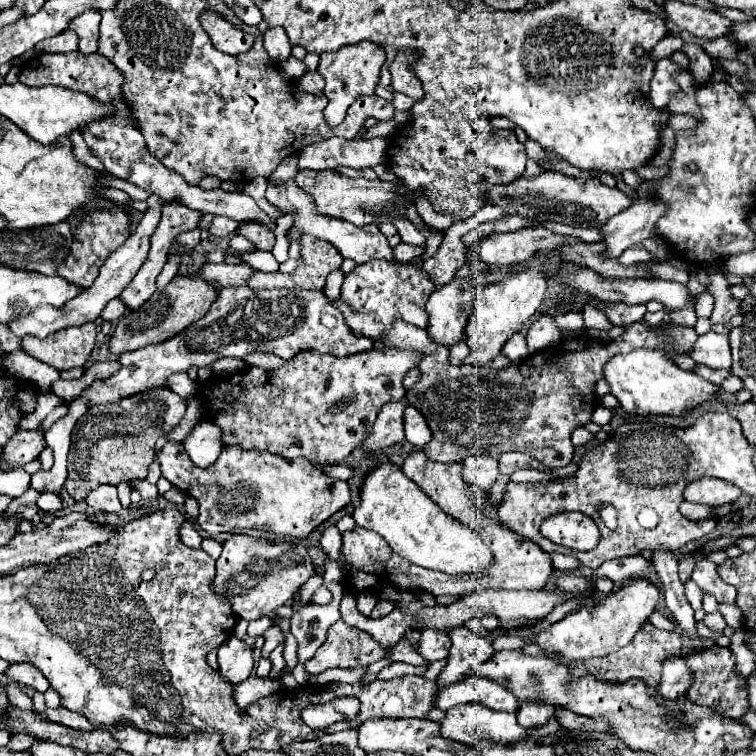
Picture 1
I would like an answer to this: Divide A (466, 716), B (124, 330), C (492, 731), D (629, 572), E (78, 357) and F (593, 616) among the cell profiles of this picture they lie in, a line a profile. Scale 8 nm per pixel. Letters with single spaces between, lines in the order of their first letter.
A C
B
D
E
F

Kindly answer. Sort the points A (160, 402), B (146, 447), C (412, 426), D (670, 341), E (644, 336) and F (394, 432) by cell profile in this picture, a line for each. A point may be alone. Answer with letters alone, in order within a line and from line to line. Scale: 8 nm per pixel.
A B
C
D E
F

